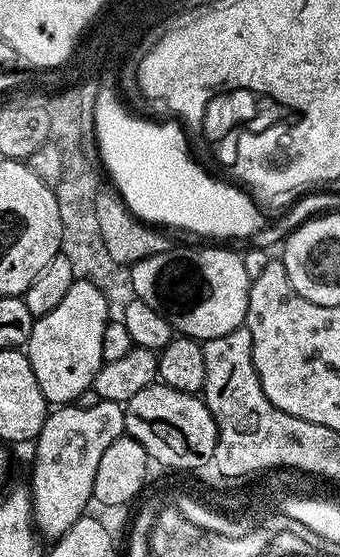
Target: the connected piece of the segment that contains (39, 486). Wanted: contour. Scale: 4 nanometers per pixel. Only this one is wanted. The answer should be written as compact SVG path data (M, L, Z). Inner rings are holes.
M99 402L94 405L93 408L80 408L76 404L62 404L57 408L51 409L46 415L44 420L44 428L40 428L38 437L36 439L36 445L34 450L34 476L28 481L28 489L30 491L30 497L34 500L34 525L43 539L50 538L49 540L57 540L63 538L63 536L70 531L72 524L76 524L87 513L86 505L91 505L94 497L94 485L96 484L96 467L100 465L100 456L104 456L105 450L109 448L112 443L118 438L123 437L126 434L126 412L121 402Z

